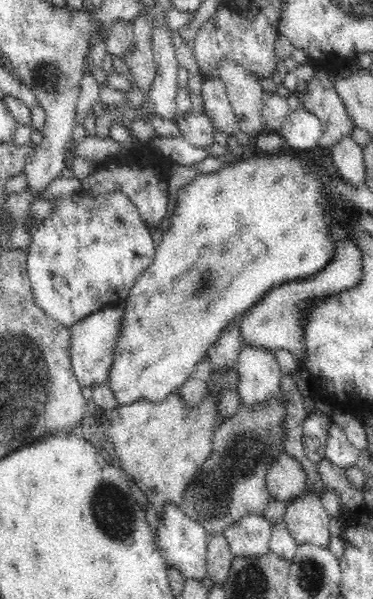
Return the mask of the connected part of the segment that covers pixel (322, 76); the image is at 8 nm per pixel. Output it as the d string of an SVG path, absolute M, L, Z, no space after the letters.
M319 68L315 72L307 88L301 92L300 100L304 108L321 119L323 131L318 140L320 146L334 146L340 138L351 135L356 128L326 71Z

